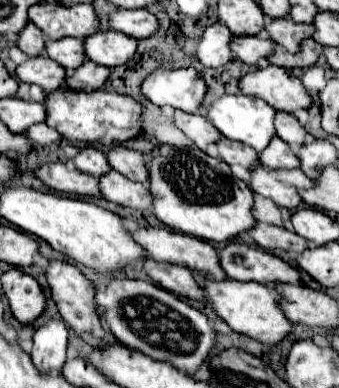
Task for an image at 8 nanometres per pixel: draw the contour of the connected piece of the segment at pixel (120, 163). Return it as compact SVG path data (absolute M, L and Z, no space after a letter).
M115 146L107 154L107 160L109 160L111 168L121 172L125 178L149 186L149 168L145 166L147 162L145 162L145 158L139 152L129 150L125 146Z

